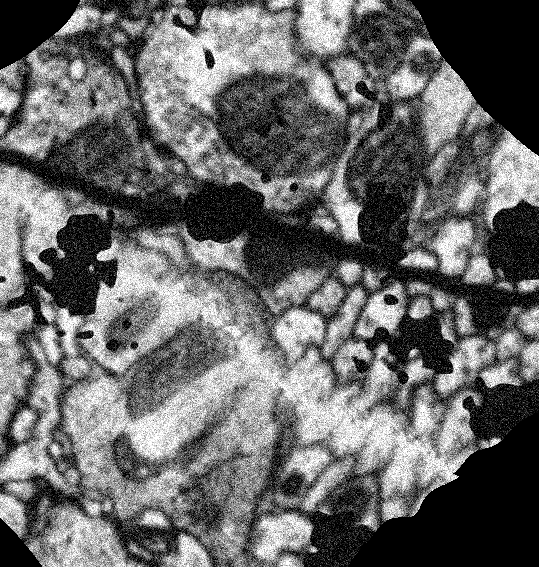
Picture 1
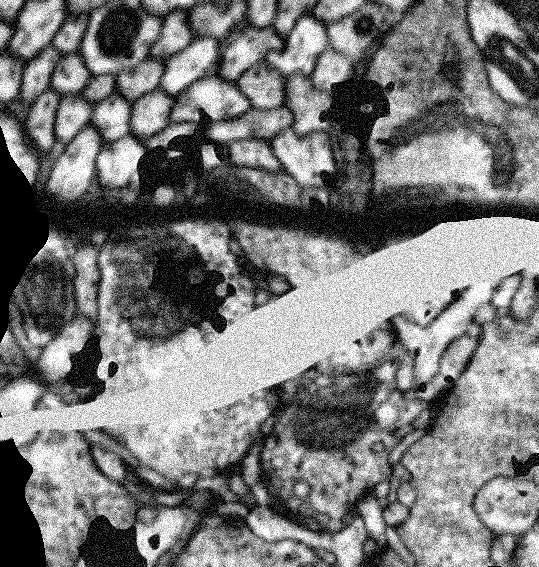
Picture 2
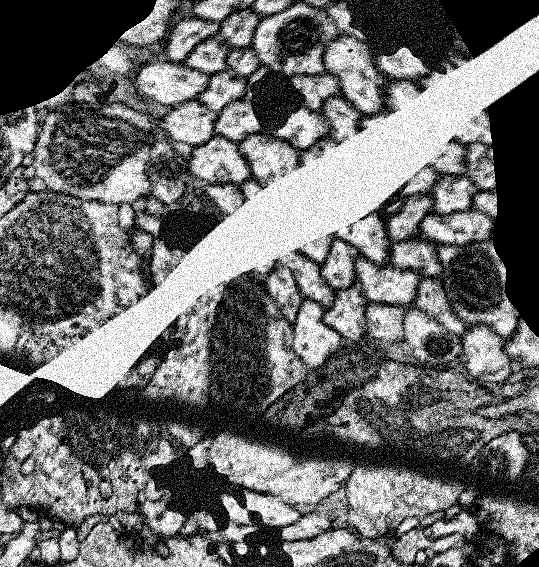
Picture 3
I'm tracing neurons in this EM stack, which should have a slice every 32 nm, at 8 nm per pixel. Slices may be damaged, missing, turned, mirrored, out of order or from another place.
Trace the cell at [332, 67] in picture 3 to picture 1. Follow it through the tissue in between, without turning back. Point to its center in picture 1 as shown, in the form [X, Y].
[472, 352]

